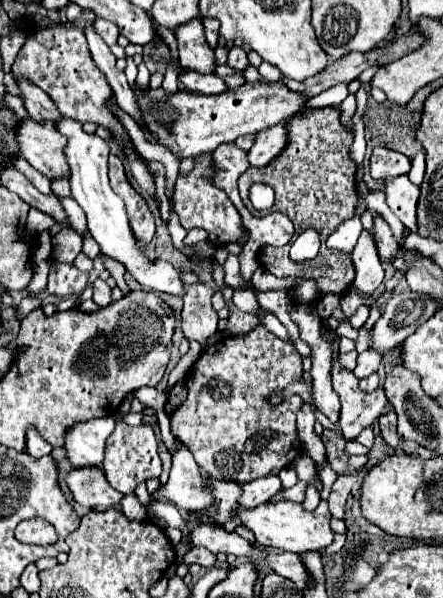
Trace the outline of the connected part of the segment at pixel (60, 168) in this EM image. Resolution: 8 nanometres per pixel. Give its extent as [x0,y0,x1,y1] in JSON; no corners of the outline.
[16,117,70,179]

